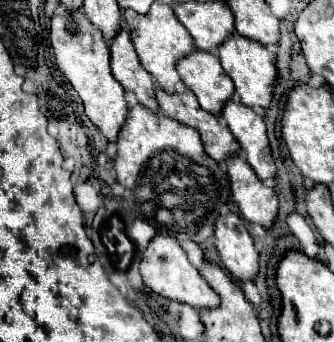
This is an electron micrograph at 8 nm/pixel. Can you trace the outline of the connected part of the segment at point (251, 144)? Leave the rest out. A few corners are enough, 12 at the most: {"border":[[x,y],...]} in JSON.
{"border":[[228,101],[222,119],[260,181],[276,177],[262,117]]}

